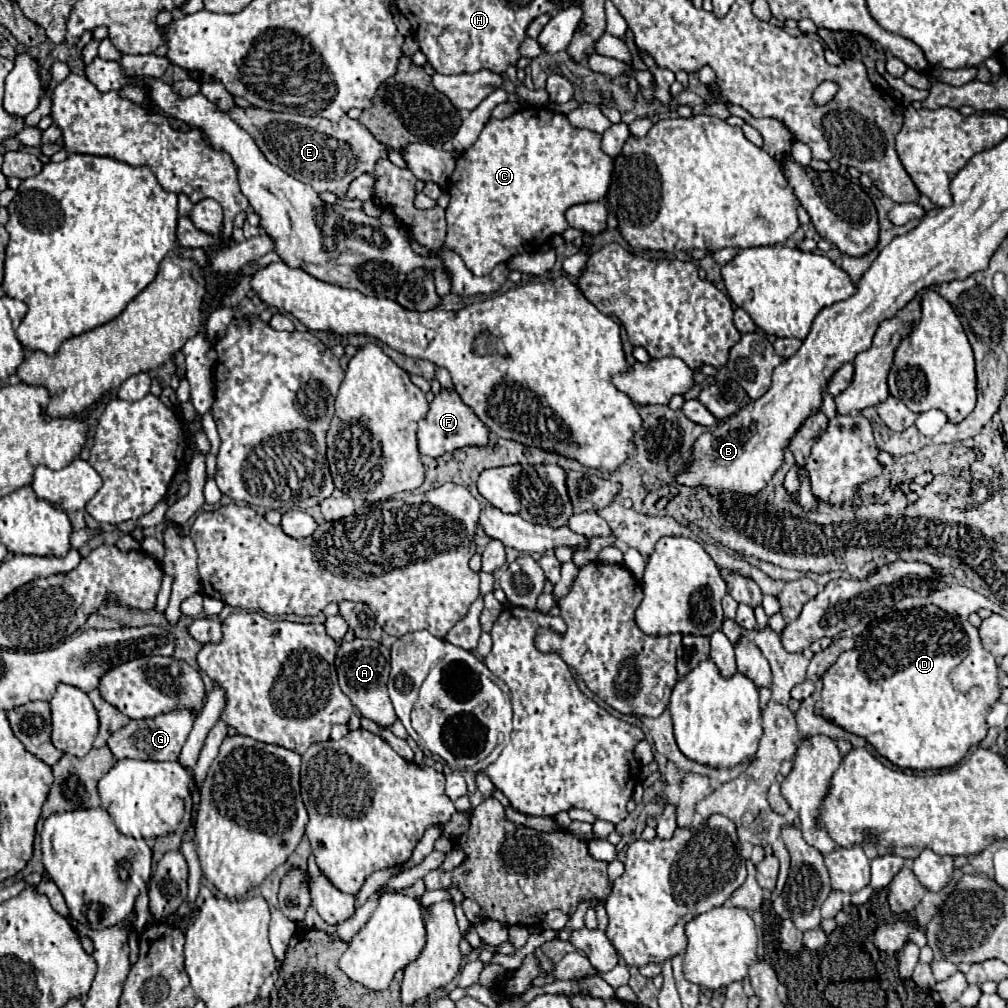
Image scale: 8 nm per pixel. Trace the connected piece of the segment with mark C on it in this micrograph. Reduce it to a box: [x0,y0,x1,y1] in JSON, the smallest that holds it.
[445,106,613,276]

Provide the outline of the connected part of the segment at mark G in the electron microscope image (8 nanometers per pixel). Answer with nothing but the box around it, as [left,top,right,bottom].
[107,710,195,760]

